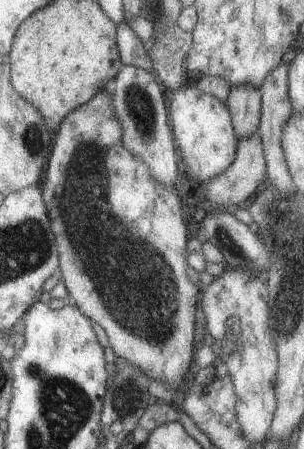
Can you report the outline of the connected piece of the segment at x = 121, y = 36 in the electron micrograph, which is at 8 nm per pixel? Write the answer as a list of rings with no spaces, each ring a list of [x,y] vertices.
[[[125,22],[117,26],[116,43],[122,62],[125,65],[135,65],[147,69],[154,74],[153,63],[148,55],[146,44],[135,35],[135,32]]]

